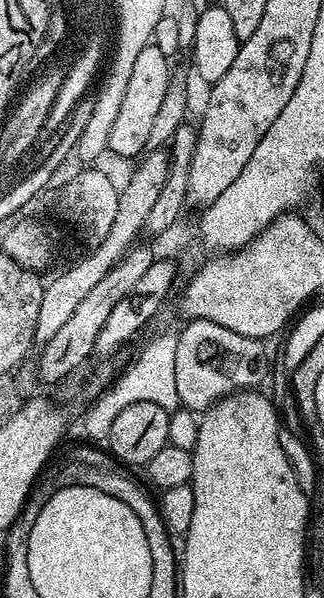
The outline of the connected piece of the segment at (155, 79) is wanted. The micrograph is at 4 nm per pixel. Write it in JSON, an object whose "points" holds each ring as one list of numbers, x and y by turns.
{"points":[[145,45,142,53,138,53,134,61,134,69,130,69,130,81,126,81,126,94,122,96,122,105,118,109,118,117,114,117,114,125,110,128,108,151,128,159,131,155,139,156,149,140,150,129,166,96,170,76,168,76,169,56,162,53,154,45]]}

